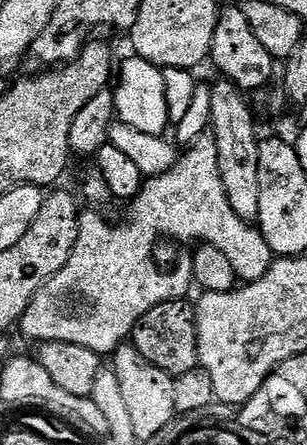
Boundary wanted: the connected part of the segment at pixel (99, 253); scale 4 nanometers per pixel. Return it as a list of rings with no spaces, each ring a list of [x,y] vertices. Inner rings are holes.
[[[205,137],[198,139],[185,151],[188,152],[185,155],[183,152],[170,170],[145,182],[143,189],[136,194],[135,199],[127,204],[128,216],[121,223],[111,223],[110,220],[103,219],[100,216],[103,214],[96,209],[88,209],[81,214],[78,241],[70,253],[70,261],[66,261],[66,265],[62,265],[62,269],[58,273],[54,273],[54,277],[50,277],[50,281],[46,281],[46,285],[42,285],[42,289],[38,289],[38,293],[34,293],[34,301],[30,301],[26,313],[21,317],[18,331],[21,331],[28,339],[36,339],[35,342],[37,344],[62,341],[70,345],[86,345],[86,349],[94,349],[102,357],[111,356],[131,336],[136,322],[146,313],[150,313],[150,309],[154,309],[154,305],[162,305],[171,299],[185,298],[189,294],[187,291],[193,290],[192,257],[194,248],[197,245],[207,245],[218,249],[222,253],[226,253],[226,261],[230,261],[230,265],[236,271],[237,280],[244,283],[253,283],[262,277],[266,277],[266,273],[272,268],[274,262],[272,250],[270,249],[270,245],[266,245],[259,226],[253,225],[249,220],[238,217],[238,213],[234,213],[234,209],[226,197],[226,189],[222,185],[222,173],[218,165],[218,149],[216,148],[215,138]]]

